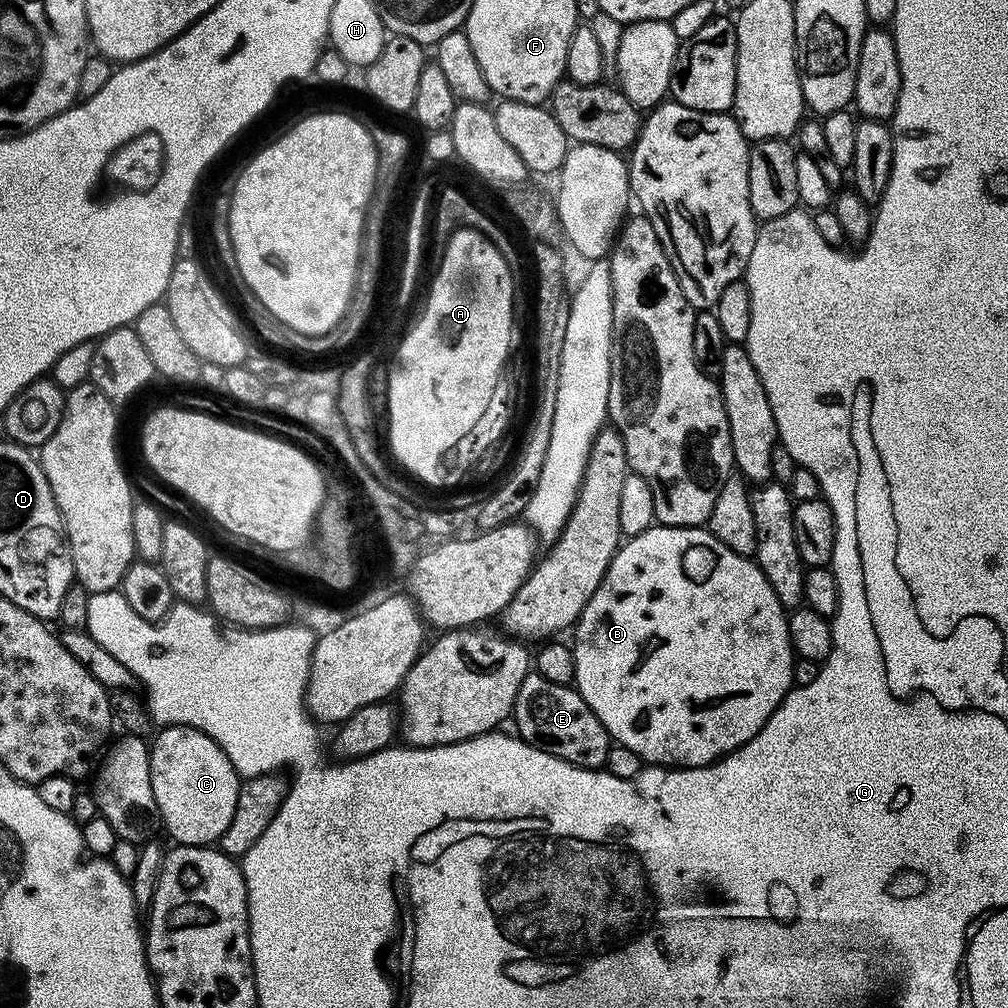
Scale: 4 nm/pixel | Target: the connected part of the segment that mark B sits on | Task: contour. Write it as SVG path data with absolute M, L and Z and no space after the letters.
M653 526L642 534L625 539L616 549L616 557L610 562L608 573L602 578L598 590L594 590L594 598L586 602L586 610L582 610L574 625L576 644L571 645L576 667L574 687L582 694L586 706L590 706L594 714L598 714L602 726L606 726L613 741L634 750L634 754L643 758L645 765L670 769L704 768L708 764L715 764L734 749L753 743L760 735L762 726L766 726L770 714L774 714L776 707L792 691L792 675L796 672L797 661L794 659L788 633L788 618L789 613L782 606L782 602L778 602L778 594L774 594L774 586L766 582L766 574L762 574L755 559L734 554L734 550L726 546L726 542L718 542L718 538L714 538L714 534L704 526Z

